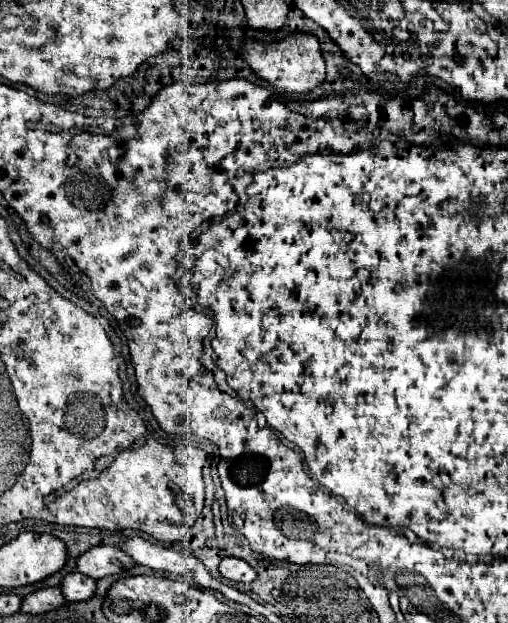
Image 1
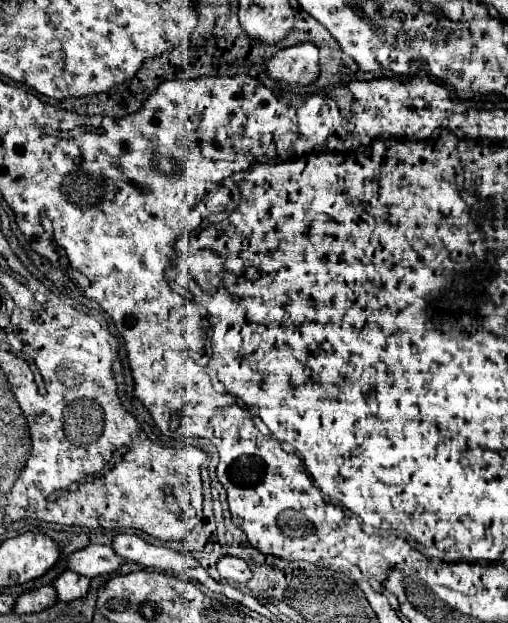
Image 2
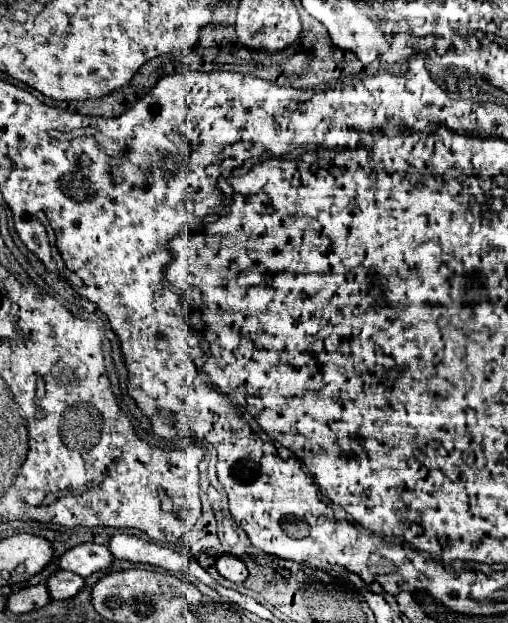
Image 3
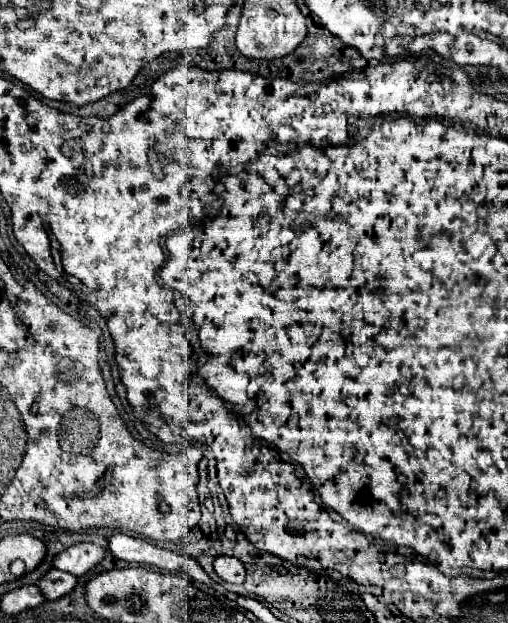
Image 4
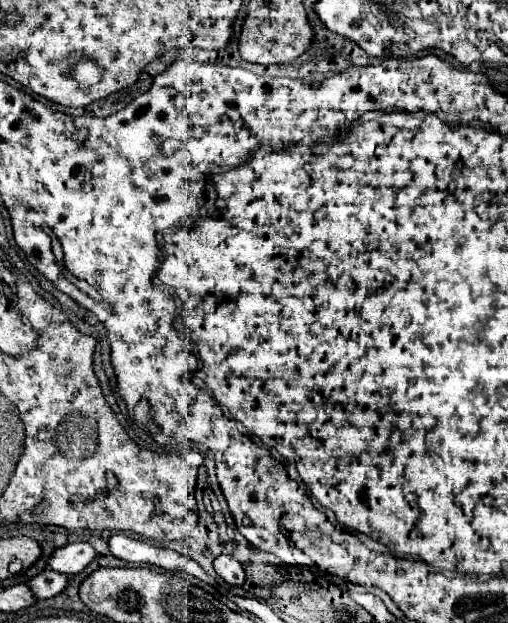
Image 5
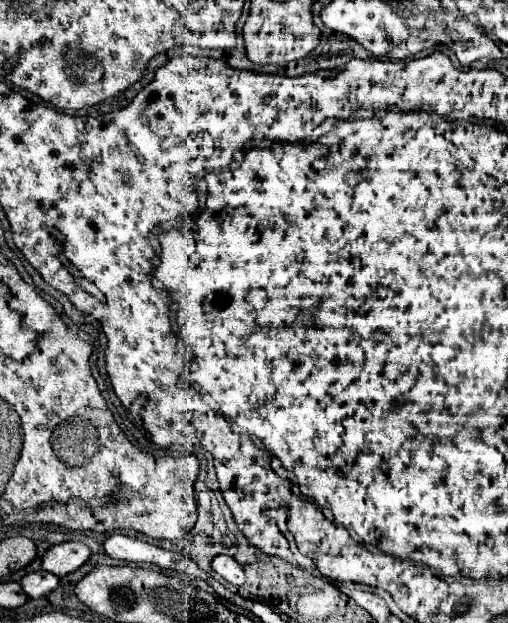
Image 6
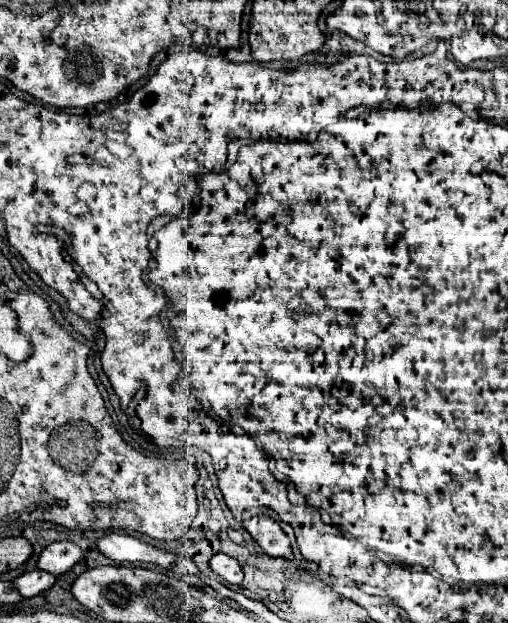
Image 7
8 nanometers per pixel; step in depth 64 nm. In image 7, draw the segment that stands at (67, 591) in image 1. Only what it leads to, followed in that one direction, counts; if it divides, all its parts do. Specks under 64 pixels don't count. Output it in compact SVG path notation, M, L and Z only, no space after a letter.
M32 570L32 572L24 572L22 576L18 576L14 580L16 590L24 596L24 598L32 598L44 590L48 590L54 584L54 576L48 572L40 572L40 570Z

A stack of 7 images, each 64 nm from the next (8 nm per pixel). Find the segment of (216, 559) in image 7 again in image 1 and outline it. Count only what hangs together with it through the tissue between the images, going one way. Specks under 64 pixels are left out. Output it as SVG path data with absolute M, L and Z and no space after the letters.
M224 558L218 566L218 572L222 578L236 584L250 584L256 578L254 568L240 558Z

